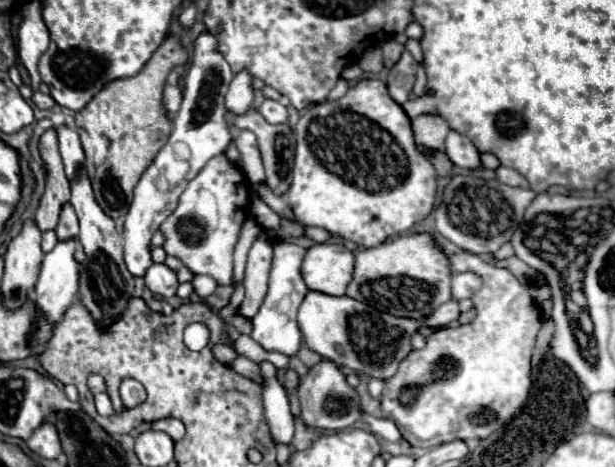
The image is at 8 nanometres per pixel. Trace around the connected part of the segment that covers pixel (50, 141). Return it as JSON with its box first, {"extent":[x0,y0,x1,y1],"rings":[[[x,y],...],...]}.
{"extent":[34,128,70,230],"rings":[[[50,128],[40,136],[38,150],[44,162],[44,194],[34,214],[40,230],[52,230],[58,224],[58,214],[64,202],[70,200],[70,180],[64,174],[64,164],[58,152],[56,130]]]}

